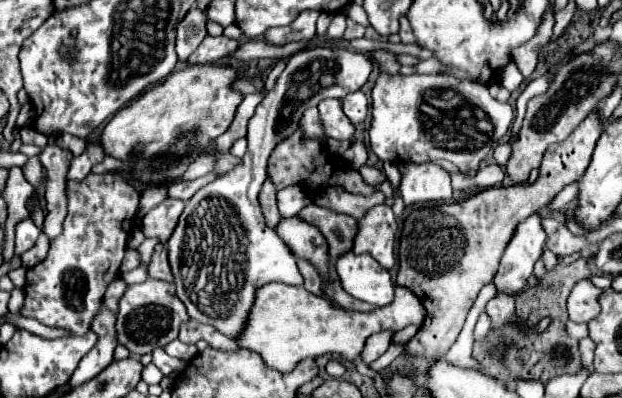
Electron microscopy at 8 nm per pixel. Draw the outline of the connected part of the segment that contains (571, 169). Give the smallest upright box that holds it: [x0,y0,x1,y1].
[397,106,605,360]

